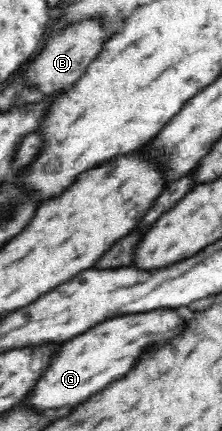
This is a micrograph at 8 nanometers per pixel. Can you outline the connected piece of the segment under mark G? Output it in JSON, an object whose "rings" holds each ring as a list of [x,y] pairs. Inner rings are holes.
{"rings":[[[160,308],[144,314],[120,315],[93,326],[66,344],[61,343],[49,358],[48,368],[38,377],[38,382],[30,388],[20,406],[36,414],[44,414],[48,410],[72,408],[78,402],[84,402],[90,394],[104,390],[112,380],[124,376],[142,354],[144,346],[168,340],[172,334],[180,332],[182,324],[184,322],[178,314],[170,314]]]}

